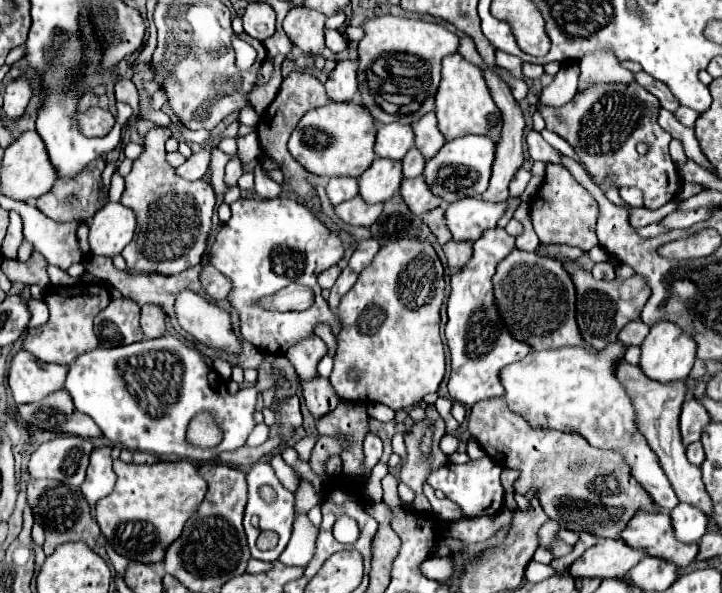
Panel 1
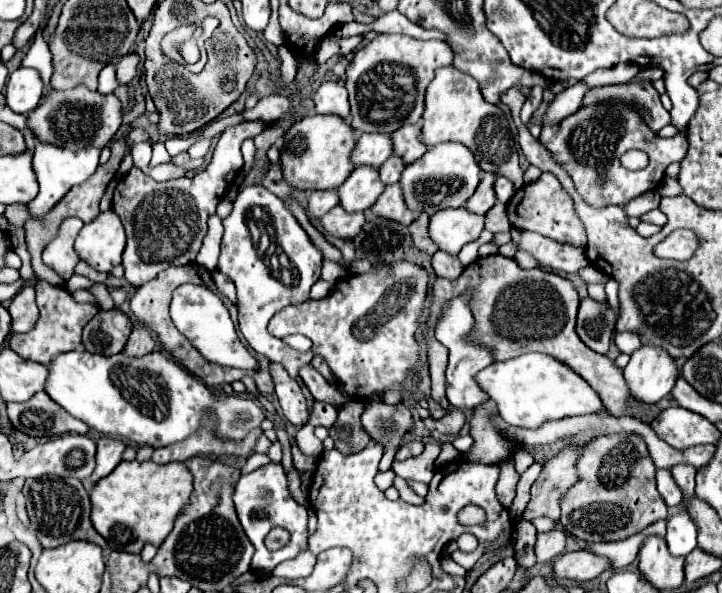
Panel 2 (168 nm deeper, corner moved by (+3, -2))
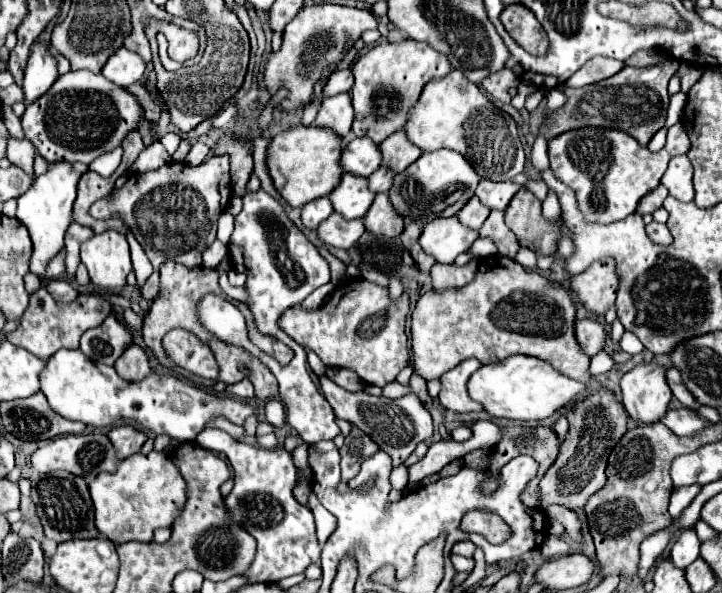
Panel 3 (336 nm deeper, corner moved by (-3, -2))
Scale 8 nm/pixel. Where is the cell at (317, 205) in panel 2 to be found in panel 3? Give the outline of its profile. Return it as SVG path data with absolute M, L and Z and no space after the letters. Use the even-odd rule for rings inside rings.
M324 196L324 198L318 198L318 200L312 200L310 204L306 204L302 208L302 224L308 228L308 230L316 230L318 224L328 218L332 214L332 206L330 206L330 200Z

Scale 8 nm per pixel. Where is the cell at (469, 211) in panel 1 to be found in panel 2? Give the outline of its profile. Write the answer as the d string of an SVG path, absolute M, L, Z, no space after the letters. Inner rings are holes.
M446 208L430 218L430 236L450 254L458 254L460 248L472 240L478 240L484 230L484 216L466 208Z

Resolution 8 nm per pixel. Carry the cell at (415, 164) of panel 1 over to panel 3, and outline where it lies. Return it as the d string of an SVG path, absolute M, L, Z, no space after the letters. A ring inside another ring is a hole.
M380 166L374 174L368 176L368 188L378 194L378 192L388 192L390 186L392 186L392 178L394 178L394 172L386 166Z

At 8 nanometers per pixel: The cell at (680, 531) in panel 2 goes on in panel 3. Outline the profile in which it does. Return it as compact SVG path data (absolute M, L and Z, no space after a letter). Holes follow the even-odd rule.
M686 530L680 534L680 538L674 542L670 550L670 562L678 566L680 570L688 568L700 554L700 540L696 538L694 530Z

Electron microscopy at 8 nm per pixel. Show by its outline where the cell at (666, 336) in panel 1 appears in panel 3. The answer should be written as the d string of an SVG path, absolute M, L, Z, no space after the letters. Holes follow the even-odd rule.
M648 362L622 376L622 404L638 424L660 422L668 410L672 394L662 370L664 366Z

